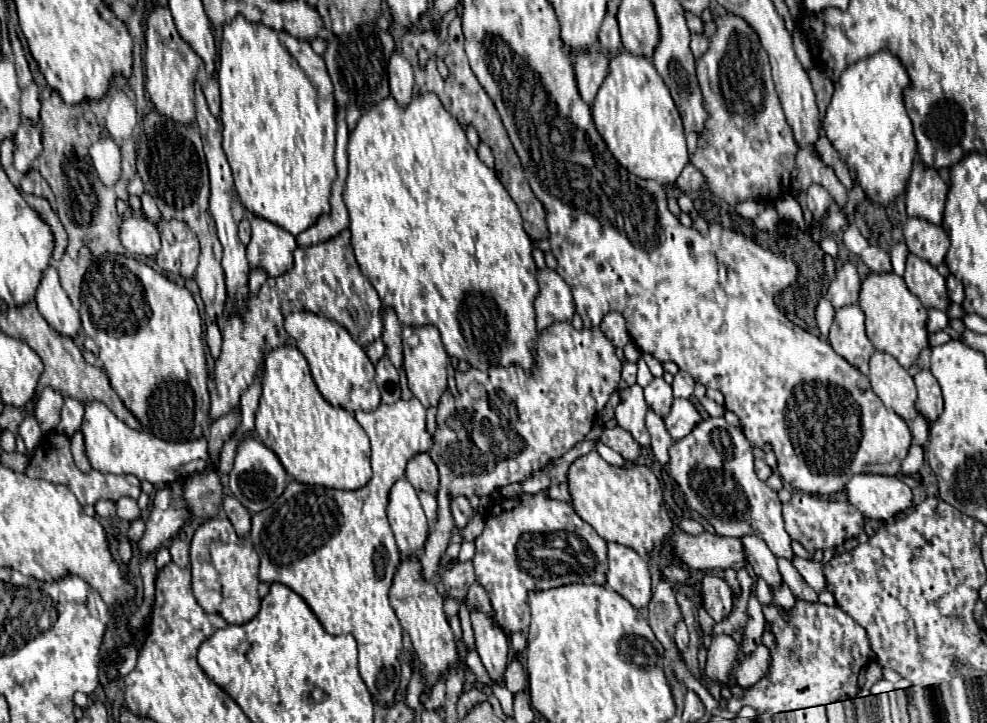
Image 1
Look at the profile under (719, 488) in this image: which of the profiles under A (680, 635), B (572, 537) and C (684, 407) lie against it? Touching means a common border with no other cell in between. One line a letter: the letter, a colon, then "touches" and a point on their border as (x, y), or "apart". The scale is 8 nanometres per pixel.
A: apart
B: apart
C: touches (690, 432)

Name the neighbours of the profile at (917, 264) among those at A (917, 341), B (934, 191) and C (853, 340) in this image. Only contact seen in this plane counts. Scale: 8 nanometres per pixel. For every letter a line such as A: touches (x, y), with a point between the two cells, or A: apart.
A: touches (913, 293)
B: apart
C: apart

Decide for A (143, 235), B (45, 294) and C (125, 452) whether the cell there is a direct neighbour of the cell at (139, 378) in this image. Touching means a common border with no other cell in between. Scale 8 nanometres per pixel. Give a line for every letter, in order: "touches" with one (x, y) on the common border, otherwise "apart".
A: touches (136, 256)
B: touches (80, 319)
C: touches (172, 440)

